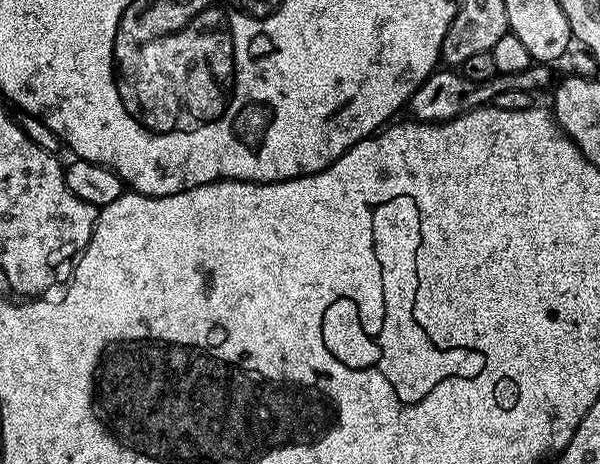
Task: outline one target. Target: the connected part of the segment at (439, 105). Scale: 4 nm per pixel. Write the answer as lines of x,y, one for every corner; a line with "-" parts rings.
534,62
526,70
522,70
518,74
497,74
494,78
490,78
486,82
478,82
467,80
465,76
461,76
456,70
437,70
426,78
426,82
422,82
422,86
418,86
418,90
414,90
410,101
410,109
412,108
411,119
421,124
445,124
448,120
459,120
462,114
467,112
475,112
478,108
491,105
495,96
500,96
503,92
544,92
547,93
553,87
552,80
553,69
549,65

